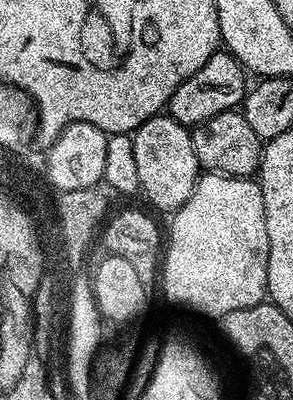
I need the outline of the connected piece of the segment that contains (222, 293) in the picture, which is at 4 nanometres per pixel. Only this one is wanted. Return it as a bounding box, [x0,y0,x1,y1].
[162,173,268,317]

